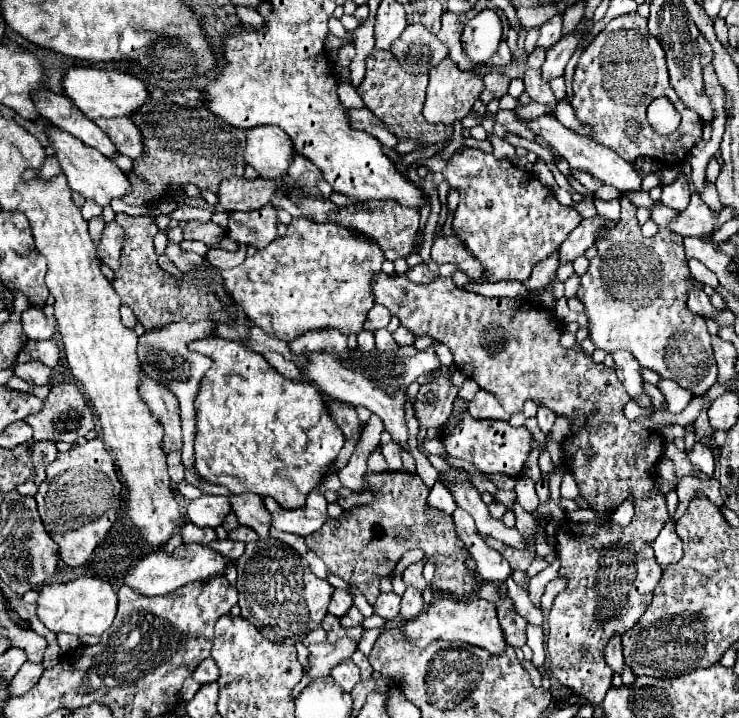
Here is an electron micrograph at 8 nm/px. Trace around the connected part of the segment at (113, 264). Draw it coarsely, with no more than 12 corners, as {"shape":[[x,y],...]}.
{"shape":[[112,221],[106,223],[98,259],[112,271],[120,265],[124,231]]}

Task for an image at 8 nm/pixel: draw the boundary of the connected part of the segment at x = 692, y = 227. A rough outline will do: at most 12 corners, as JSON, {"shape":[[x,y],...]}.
{"shape":[[691,166],[682,172],[691,198],[686,211],[668,229],[686,237],[712,233],[716,215],[700,199],[691,178]]}

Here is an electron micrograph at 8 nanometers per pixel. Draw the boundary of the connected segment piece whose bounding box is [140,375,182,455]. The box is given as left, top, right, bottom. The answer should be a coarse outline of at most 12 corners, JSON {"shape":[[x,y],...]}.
{"shape":[[142,375],[140,395],[164,427],[162,451],[182,449],[180,407],[162,383]]}

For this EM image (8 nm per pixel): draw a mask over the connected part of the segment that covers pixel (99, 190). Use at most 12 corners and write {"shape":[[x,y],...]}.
{"shape":[[46,129],[68,187],[98,205],[128,195],[128,177],[80,139]]}

